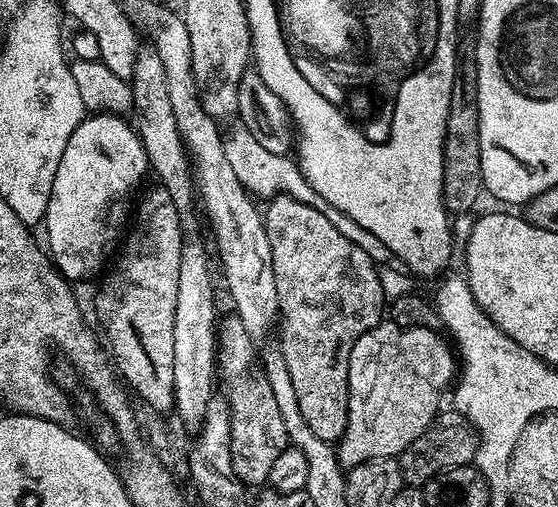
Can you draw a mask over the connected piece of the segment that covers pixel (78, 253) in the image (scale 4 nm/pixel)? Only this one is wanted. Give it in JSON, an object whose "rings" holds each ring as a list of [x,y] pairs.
{"rings":[[[108,112],[87,115],[60,155],[54,195],[48,199],[45,248],[57,270],[70,283],[103,272],[102,264],[114,249],[126,221],[126,200],[148,173],[141,136],[121,116]]]}

